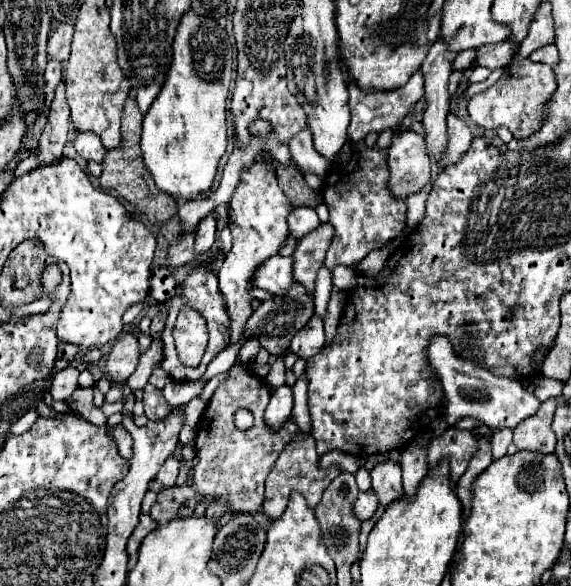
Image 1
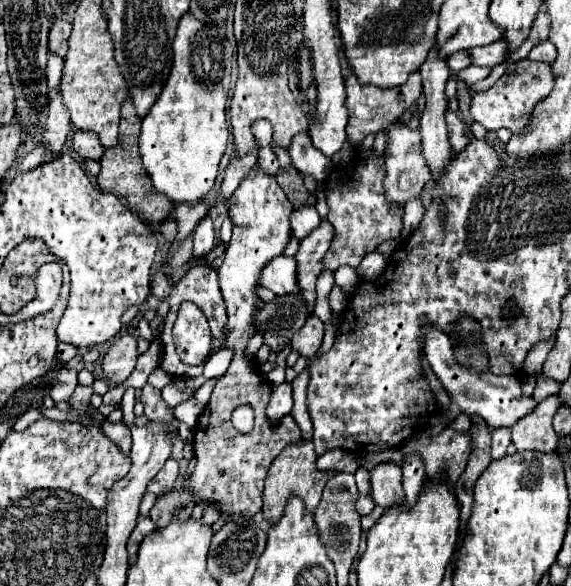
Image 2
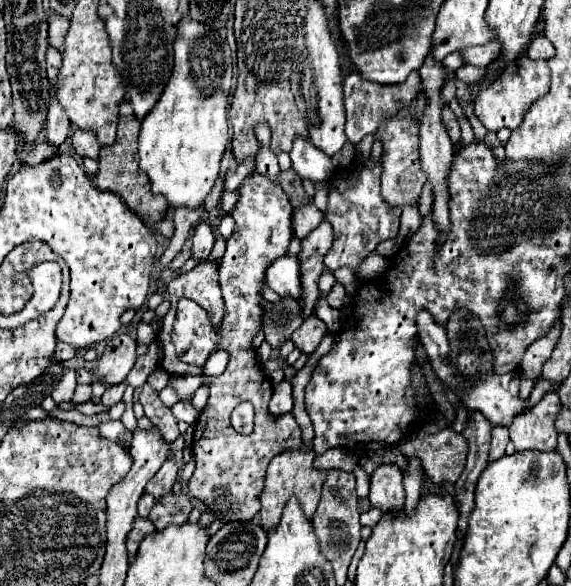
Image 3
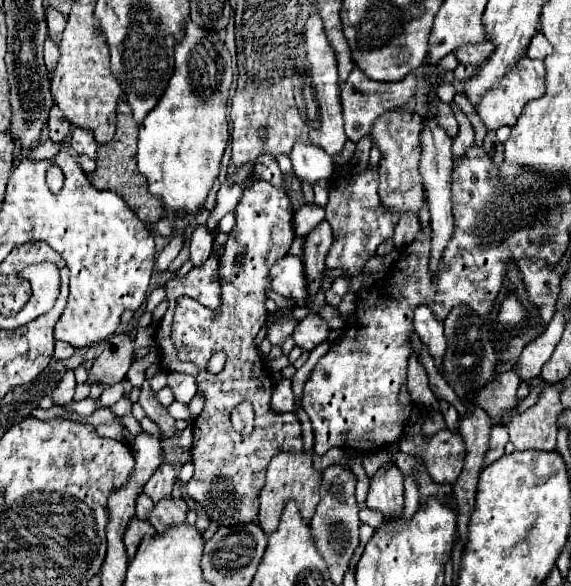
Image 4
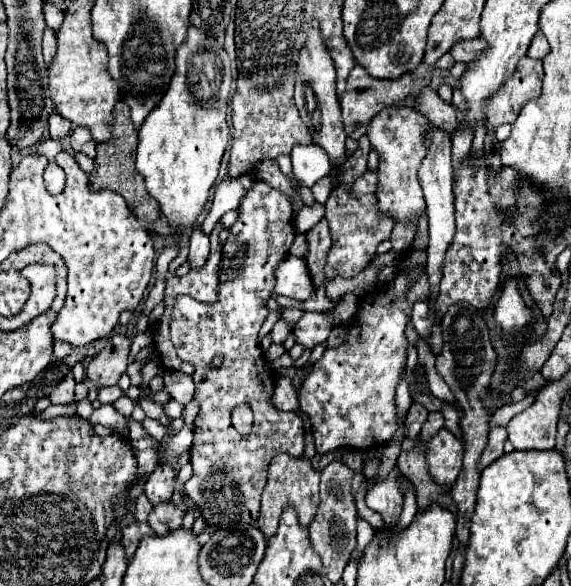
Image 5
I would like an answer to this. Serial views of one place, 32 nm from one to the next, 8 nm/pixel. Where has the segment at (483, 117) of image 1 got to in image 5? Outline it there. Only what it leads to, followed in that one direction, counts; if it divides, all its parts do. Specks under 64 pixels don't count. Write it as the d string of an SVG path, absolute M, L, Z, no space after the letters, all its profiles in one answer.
M522 58L516 66L516 74L506 82L504 90L492 98L492 114L488 114L488 126L496 128L500 124L512 124L520 114L522 106L540 96L542 90L542 62L534 58Z

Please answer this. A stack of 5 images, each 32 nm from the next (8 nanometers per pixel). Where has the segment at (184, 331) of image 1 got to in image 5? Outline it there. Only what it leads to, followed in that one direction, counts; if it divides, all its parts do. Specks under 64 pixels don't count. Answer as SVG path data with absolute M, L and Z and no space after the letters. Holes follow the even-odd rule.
M256 182L244 196L238 206L238 220L230 228L230 236L224 244L222 264L220 264L220 284L218 284L218 300L214 304L198 302L192 296L176 296L172 308L170 322L170 338L176 346L176 352L182 360L194 366L194 400L200 404L200 412L194 420L194 444L190 448L190 464L194 468L192 478L184 484L186 496L198 506L202 518L210 528L232 530L238 526L254 524L260 512L260 496L266 486L268 464L276 454L290 454L300 458L304 452L304 422L300 414L282 412L272 404L274 392L274 372L270 364L266 364L264 352L258 342L260 326L268 314L268 298L274 292L276 284L276 266L288 256L292 240L296 236L292 226L292 204L280 192L268 186L266 182ZM222 356L222 364L218 368L212 366L212 360ZM248 404L254 412L252 432L242 436L230 422L230 414L236 406Z

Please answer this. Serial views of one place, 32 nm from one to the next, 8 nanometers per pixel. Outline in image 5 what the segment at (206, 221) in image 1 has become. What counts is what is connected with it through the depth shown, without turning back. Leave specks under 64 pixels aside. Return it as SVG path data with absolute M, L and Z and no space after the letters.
M194 230L190 236L190 254L188 254L188 264L192 270L200 270L210 254L210 238L202 234L200 230Z

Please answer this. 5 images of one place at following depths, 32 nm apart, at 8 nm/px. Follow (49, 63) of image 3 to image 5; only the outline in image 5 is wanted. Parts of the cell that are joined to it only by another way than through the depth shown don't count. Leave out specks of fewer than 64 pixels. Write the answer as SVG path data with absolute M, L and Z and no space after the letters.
M44 28L44 38L42 38L42 48L44 48L44 60L50 62L52 60L52 54L56 52L56 36L54 36L54 30L52 28Z

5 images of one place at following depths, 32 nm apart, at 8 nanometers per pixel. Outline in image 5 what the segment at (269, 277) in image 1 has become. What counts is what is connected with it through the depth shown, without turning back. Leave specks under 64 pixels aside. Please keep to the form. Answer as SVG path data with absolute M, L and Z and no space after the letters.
M288 256L276 270L276 294L294 300L310 300L316 296L312 274L302 258Z

